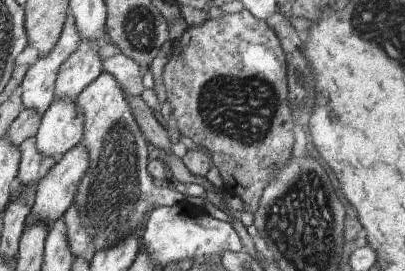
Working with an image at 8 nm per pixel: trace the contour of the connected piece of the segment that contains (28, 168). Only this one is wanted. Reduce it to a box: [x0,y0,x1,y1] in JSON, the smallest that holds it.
[19,136,57,183]

